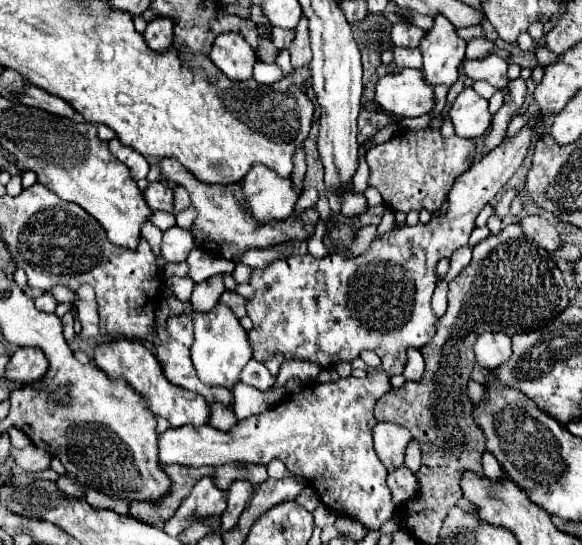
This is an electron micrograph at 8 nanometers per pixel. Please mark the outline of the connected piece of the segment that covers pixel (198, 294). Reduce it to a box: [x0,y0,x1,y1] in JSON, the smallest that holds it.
[190,275,226,311]

